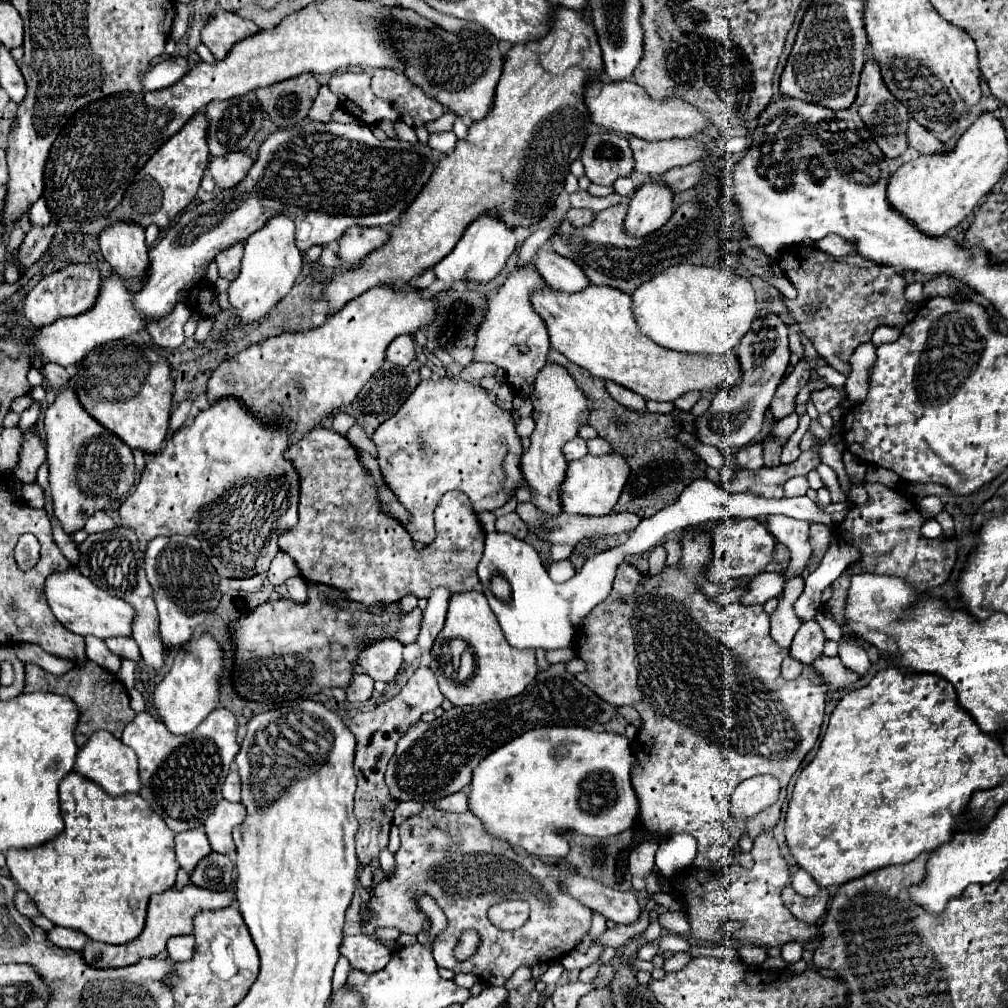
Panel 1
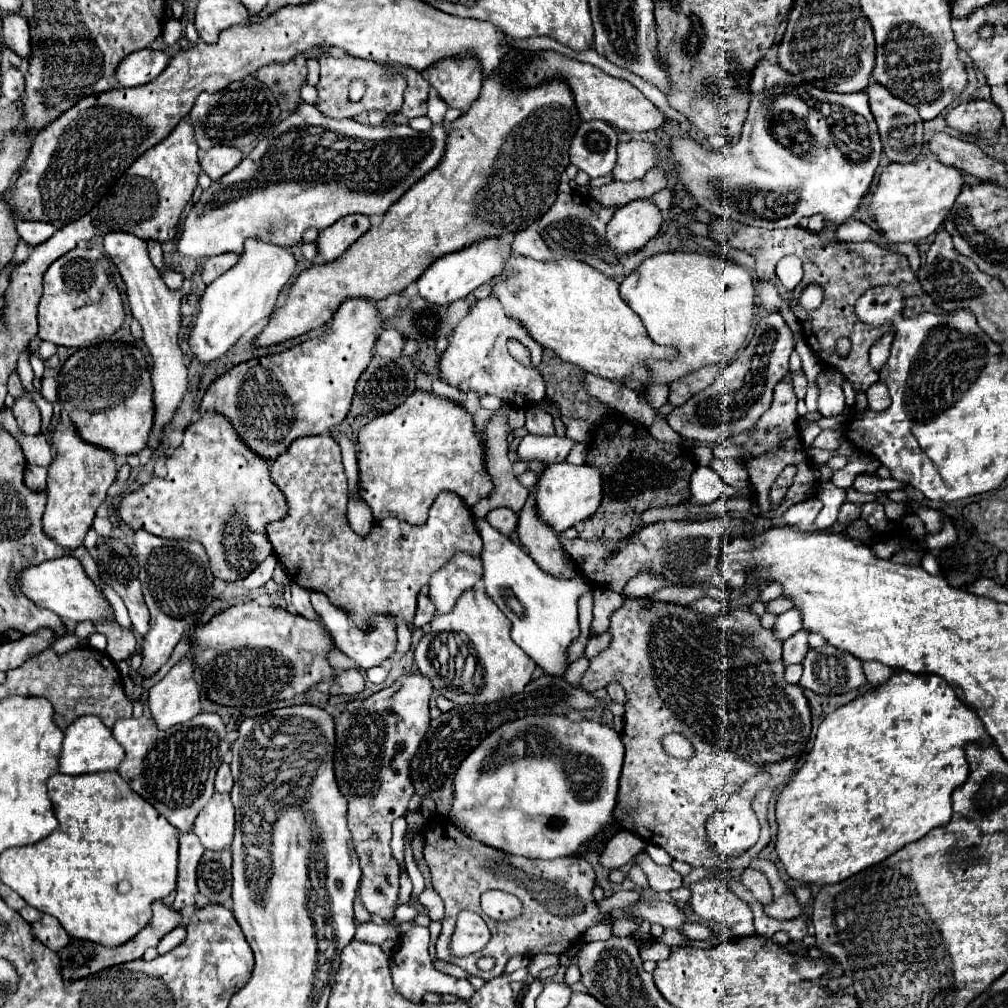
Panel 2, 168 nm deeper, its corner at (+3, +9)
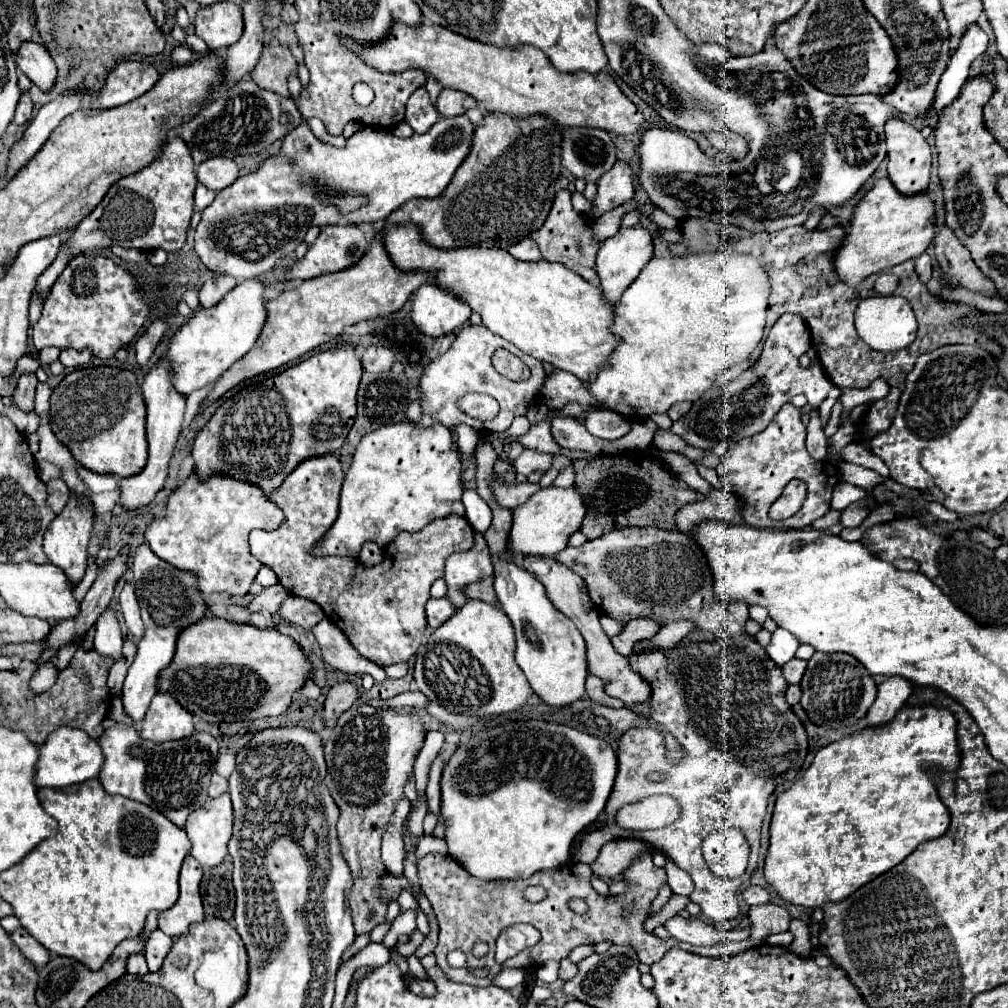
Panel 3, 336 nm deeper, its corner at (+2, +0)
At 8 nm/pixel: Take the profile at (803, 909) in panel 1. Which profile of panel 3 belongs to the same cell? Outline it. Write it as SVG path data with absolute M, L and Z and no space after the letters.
M764 904L764 906L750 906L750 938L752 940L766 940L772 934L786 932L790 926L788 910L776 904Z

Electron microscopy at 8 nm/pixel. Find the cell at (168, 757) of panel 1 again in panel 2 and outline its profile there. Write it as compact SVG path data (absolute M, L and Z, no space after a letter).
M199 713L163 731L155 725L155 719L143 715L139 719L119 719L113 727L113 735L125 749L125 761L117 773L173 827L181 833L189 831L199 811L213 797L215 773L223 763L223 755L229 751L223 719L217 713Z

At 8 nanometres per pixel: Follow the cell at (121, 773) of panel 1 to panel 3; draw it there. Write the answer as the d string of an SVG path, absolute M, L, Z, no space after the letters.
M58 728L38 748L34 784L38 788L72 786L72 784L96 778L100 772L100 766L102 766L102 750L100 750L96 740L92 740L86 732L80 732L78 728Z

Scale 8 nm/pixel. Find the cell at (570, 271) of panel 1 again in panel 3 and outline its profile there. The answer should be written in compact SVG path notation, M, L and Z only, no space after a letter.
M526 238L526 240L510 246L508 252L510 252L516 260L526 260L526 262L538 262L538 260L542 260L540 250L538 250L538 244L536 244L532 238Z

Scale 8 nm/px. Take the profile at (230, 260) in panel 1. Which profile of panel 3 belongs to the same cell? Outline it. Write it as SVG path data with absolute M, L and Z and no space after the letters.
M212 274L200 288L200 304L204 308L216 306L234 286L236 286L236 278L224 274Z

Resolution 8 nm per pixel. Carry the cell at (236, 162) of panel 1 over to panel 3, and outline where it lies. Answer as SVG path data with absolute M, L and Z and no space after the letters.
M218 156L196 166L196 176L198 176L198 182L202 182L206 188L218 192L230 186L238 178L238 166L234 160Z

